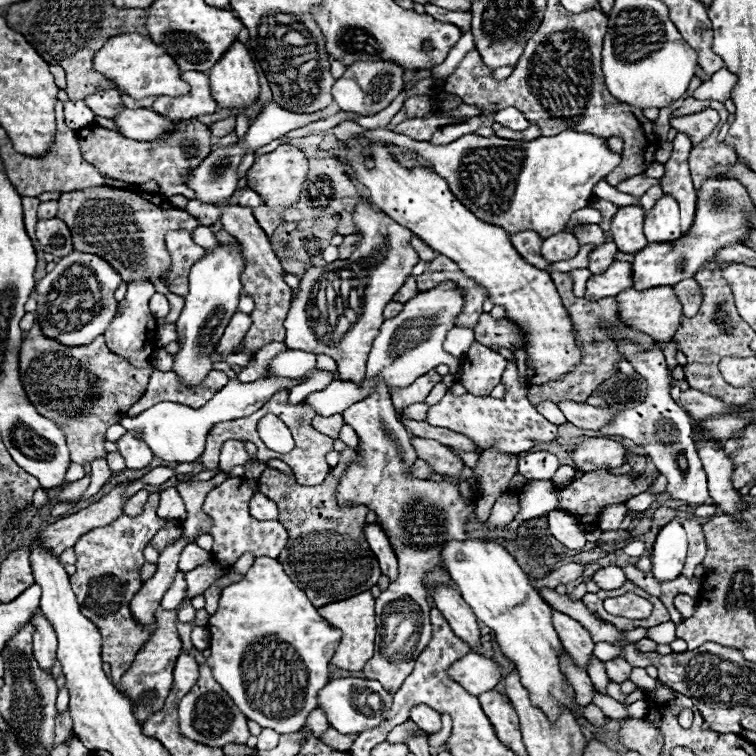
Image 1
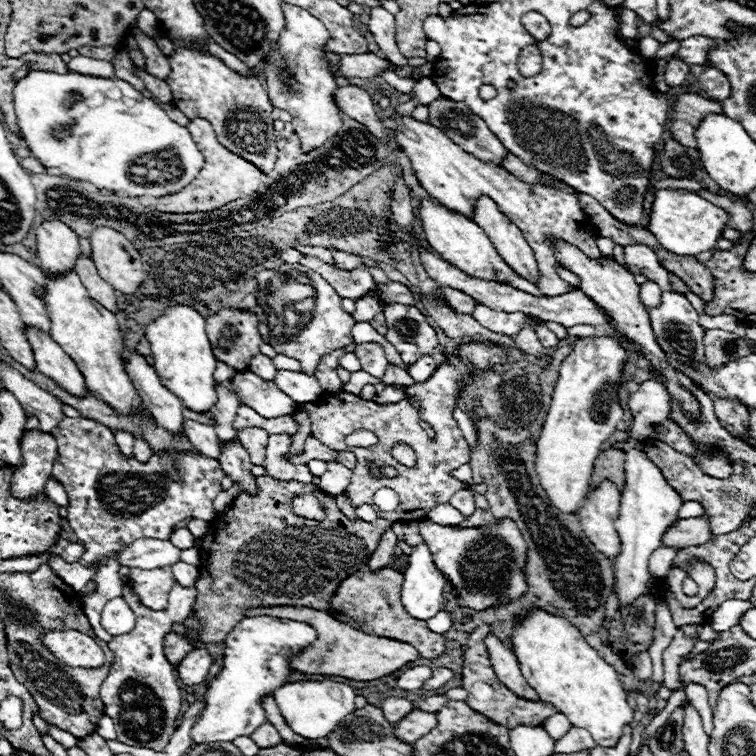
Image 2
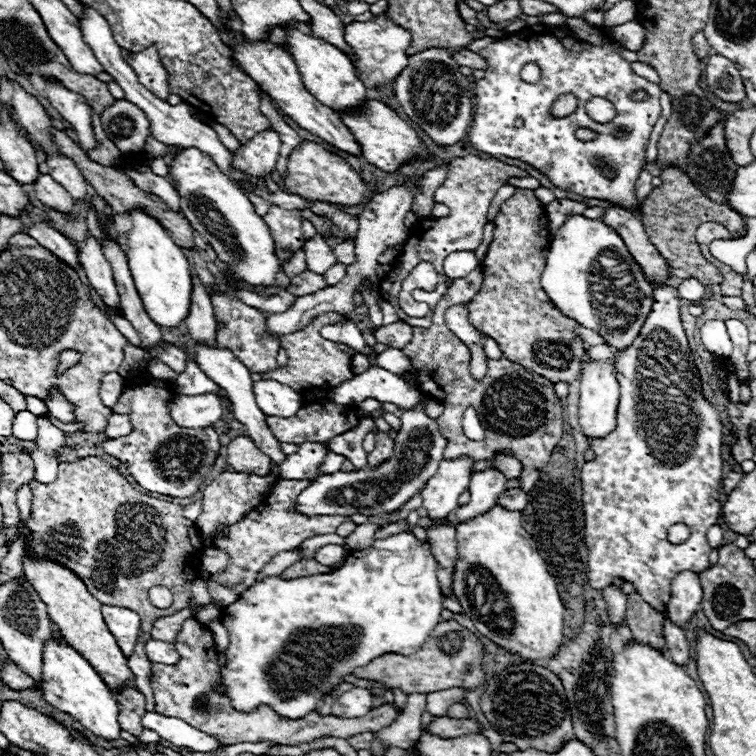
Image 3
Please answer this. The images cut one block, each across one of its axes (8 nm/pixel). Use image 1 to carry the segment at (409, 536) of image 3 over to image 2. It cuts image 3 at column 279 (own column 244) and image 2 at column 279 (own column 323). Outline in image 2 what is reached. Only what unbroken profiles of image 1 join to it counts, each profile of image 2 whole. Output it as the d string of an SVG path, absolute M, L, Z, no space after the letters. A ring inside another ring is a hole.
M252 616L242 618L232 632L224 638L224 670L210 682L206 694L206 710L198 724L192 728L192 742L232 742L232 738L248 736L266 722L266 710L260 706L260 698L274 696L276 688L282 688L290 682L290 658L302 652L316 640L316 630L310 624L288 620L288 618L274 618L274 616Z

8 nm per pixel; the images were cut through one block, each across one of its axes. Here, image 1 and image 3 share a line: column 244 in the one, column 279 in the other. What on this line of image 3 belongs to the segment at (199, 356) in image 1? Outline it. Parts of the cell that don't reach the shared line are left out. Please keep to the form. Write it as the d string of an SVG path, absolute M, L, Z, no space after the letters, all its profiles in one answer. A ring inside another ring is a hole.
M184 148L178 156L174 156L168 176L176 182L184 218L216 250L218 258L248 284L272 286L280 262L274 254L270 230L264 220L256 216L246 192L236 188L230 178L224 176L198 148Z

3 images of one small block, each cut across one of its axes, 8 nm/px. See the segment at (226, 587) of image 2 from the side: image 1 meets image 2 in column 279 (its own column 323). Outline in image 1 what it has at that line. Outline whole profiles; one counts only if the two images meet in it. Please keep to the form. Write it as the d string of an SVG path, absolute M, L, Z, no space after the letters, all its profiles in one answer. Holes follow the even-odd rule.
M346 448L340 452L340 464L330 470L326 480L318 486L300 486L294 476L286 476L276 468L266 468L258 478L258 488L264 496L276 502L280 510L280 522L288 530L288 546L278 560L286 574L308 594L316 608L332 602L346 600L364 590L370 590L378 578L378 560L372 554L362 524L366 520L366 506L338 506L336 488L344 470L356 460L356 450Z

